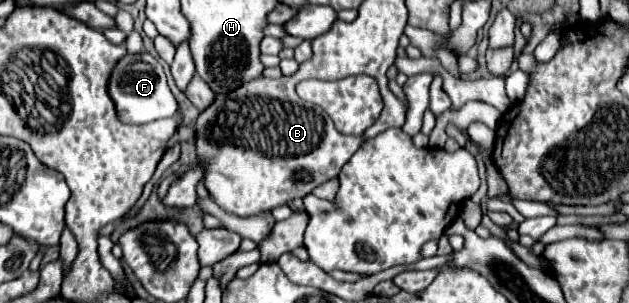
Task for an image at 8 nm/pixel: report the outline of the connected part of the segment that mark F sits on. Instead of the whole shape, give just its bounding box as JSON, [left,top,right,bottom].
[109,52,177,124]

